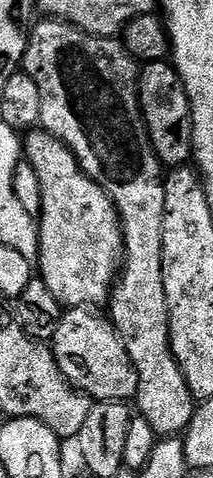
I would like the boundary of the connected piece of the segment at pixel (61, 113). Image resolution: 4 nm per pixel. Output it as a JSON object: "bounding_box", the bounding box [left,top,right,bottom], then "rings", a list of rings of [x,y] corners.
{"bounding_box":[21,18,197,438],"rings":[[[43,18],[43,21],[36,26],[35,29],[30,29],[29,39],[27,41],[27,49],[23,55],[21,65],[22,71],[29,74],[29,78],[33,78],[33,82],[37,82],[37,90],[41,90],[41,118],[39,124],[42,131],[50,132],[52,136],[66,146],[71,153],[77,158],[79,169],[88,176],[93,182],[97,182],[97,186],[101,186],[109,194],[109,198],[115,203],[115,209],[119,215],[119,225],[123,231],[123,262],[121,271],[116,279],[114,288],[111,289],[111,298],[109,301],[109,319],[114,324],[117,334],[121,338],[121,342],[125,346],[125,350],[129,350],[129,358],[133,362],[133,366],[137,370],[137,378],[139,379],[139,389],[135,395],[134,403],[137,405],[138,415],[145,418],[145,422],[149,422],[149,426],[153,426],[156,437],[166,438],[168,436],[179,436],[186,433],[189,422],[193,418],[197,401],[195,395],[189,390],[189,386],[185,386],[185,374],[181,374],[181,366],[177,366],[177,362],[173,358],[173,350],[171,349],[171,339],[169,338],[169,302],[165,298],[165,270],[163,269],[163,223],[165,222],[165,166],[157,158],[157,154],[153,150],[153,142],[149,138],[149,130],[147,123],[143,117],[143,111],[139,105],[139,73],[140,65],[127,52],[127,47],[118,39],[110,36],[94,36],[88,32],[83,32],[75,24],[69,24],[66,20],[56,20],[54,18]]]}

